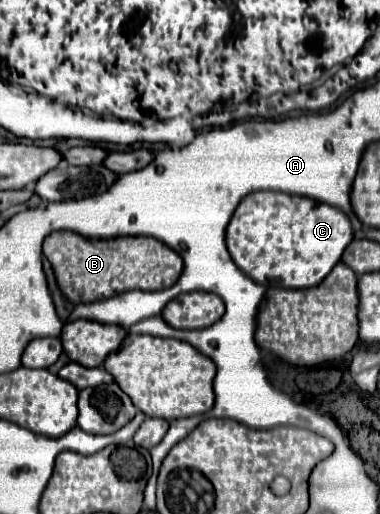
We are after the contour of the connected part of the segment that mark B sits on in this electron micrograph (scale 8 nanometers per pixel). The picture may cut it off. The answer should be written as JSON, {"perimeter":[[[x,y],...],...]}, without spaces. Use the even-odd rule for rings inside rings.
{"perimeter":[[[57,231],[45,237],[43,255],[49,259],[57,285],[73,305],[109,299],[123,291],[159,291],[173,287],[183,271],[181,257],[165,243],[153,237],[117,237],[85,239],[77,233]]]}

